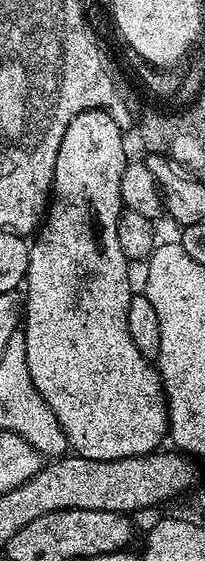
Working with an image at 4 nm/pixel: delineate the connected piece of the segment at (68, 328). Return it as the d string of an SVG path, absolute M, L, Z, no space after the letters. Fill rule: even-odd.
M103 108L86 110L82 114L78 114L78 118L74 118L74 122L70 122L70 126L66 126L62 146L58 146L58 162L54 162L54 178L52 179L52 194L48 211L28 249L28 274L26 277L28 296L26 292L26 299L22 304L22 331L25 336L26 363L34 386L49 404L49 408L58 418L58 422L61 423L61 429L65 431L68 439L69 449L75 455L95 460L146 456L149 452L157 451L163 445L160 443L169 435L168 402L164 395L160 374L154 367L153 361L138 354L138 346L134 346L134 341L130 338L130 330L126 327L126 310L130 310L130 298L134 294L134 288L128 281L130 262L122 254L122 246L118 246L118 218L122 211L120 202L122 170L130 159L129 153L124 153L123 139L125 140L125 137L120 131L118 122L114 122L111 114L104 111Z

